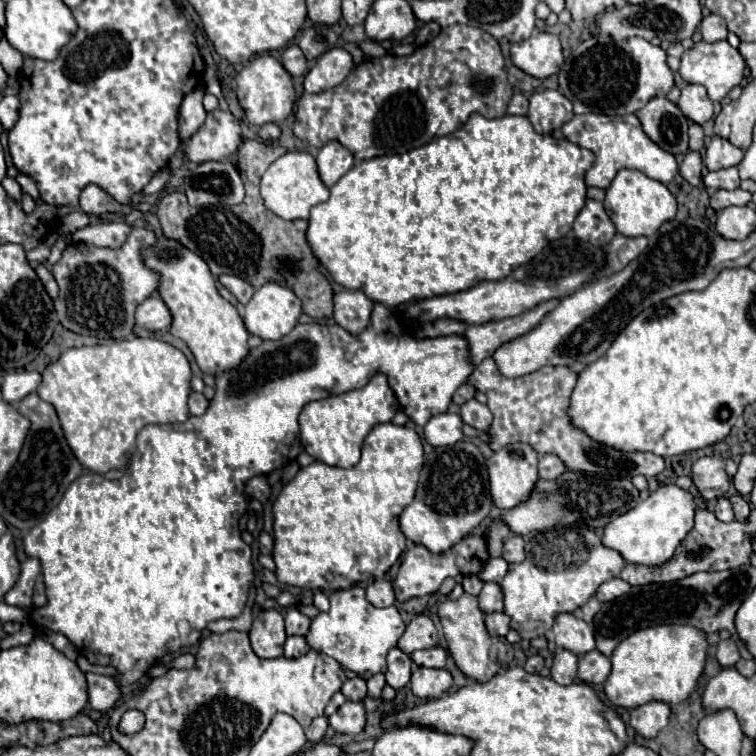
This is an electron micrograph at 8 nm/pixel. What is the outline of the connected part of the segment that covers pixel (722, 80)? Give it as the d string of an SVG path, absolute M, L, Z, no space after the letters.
M703 40L697 42L691 50L683 52L681 66L679 66L681 78L685 82L689 82L689 84L701 84L701 86L705 86L709 98L715 100L715 102L719 102L721 98L725 98L729 94L729 90L743 80L743 70L745 70L743 56L727 40L713 42L713 44L703 42Z

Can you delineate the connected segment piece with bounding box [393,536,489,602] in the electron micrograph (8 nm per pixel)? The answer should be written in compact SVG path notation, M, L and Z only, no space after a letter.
M467 536L463 538L459 544L451 546L447 552L441 552L441 554L431 554L425 546L411 546L405 554L403 554L403 560L401 560L401 568L397 572L397 578L393 582L393 588L395 588L395 596L397 600L405 602L409 598L415 598L415 596L425 596L425 594L433 594L439 590L441 582L447 578L447 576L457 576L457 574L463 574L463 576L469 576L469 574L479 574L479 570L485 566L485 562L489 560L489 552L487 552L487 542L483 536Z

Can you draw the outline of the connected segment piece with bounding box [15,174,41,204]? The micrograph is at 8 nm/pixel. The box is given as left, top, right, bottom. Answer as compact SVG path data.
M19 174L19 176L15 176L15 180L17 180L17 184L21 186L21 190L23 190L23 194L29 194L37 204L41 204L41 196L39 196L39 190L37 190L37 184L27 176L27 174Z

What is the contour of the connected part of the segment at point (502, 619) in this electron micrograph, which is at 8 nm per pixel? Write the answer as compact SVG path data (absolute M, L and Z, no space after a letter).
M493 612L493 614L485 614L485 626L489 630L489 634L497 634L497 636L505 636L509 632L509 618L503 612Z

